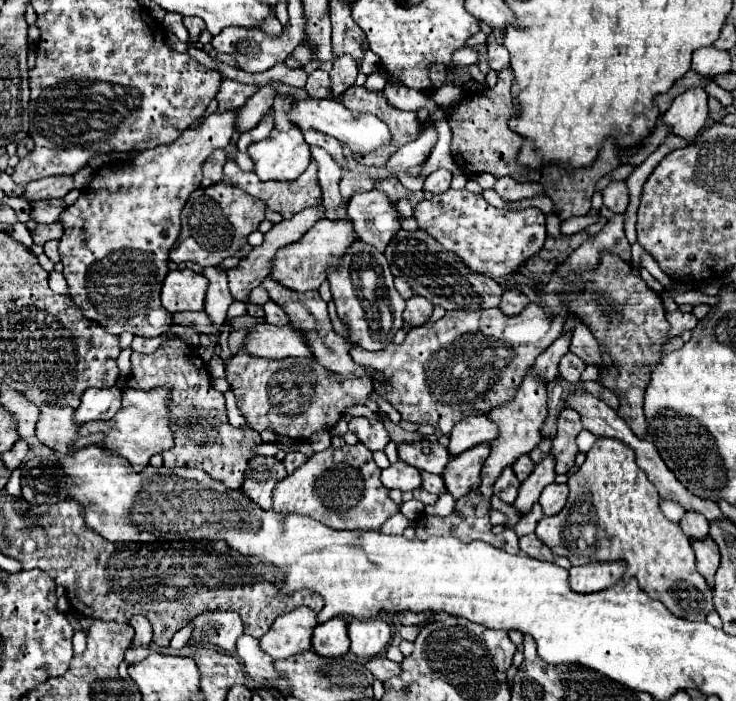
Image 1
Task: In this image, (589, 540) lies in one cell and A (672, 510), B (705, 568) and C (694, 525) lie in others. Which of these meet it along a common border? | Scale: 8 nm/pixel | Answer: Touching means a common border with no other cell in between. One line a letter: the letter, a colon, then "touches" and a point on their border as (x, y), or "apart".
A: touches (664, 513)
B: touches (695, 564)
C: touches (683, 531)

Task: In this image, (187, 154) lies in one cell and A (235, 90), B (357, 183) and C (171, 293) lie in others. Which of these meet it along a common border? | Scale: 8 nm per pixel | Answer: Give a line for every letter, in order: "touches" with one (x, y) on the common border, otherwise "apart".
A: touches (226, 110)
B: apart
C: touches (160, 295)

